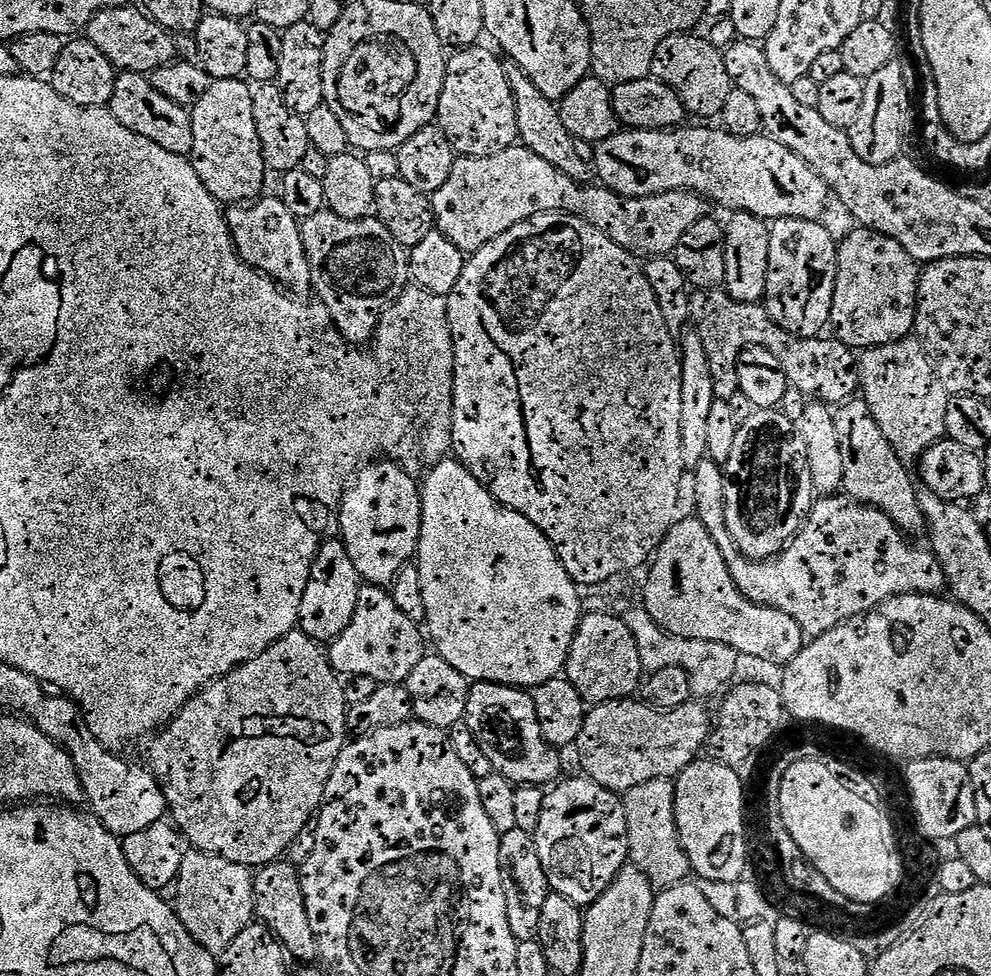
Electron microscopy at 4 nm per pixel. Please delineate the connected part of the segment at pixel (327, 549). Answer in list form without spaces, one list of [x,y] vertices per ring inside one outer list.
[[[325,539],[321,543],[318,554],[314,558],[314,566],[310,570],[310,582],[306,582],[306,590],[302,594],[300,607],[299,631],[305,632],[312,640],[331,642],[350,626],[350,618],[354,618],[354,610],[358,610],[358,594],[362,581],[358,570],[354,570],[354,562],[350,562],[350,554],[343,540]]]

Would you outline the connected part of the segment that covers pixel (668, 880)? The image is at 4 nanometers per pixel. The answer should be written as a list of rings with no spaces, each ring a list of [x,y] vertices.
[[[579,779],[568,780],[565,784],[557,783],[551,789],[553,792],[549,791],[545,795],[542,818],[538,818],[538,830],[534,833],[538,858],[542,858],[542,870],[546,870],[549,889],[555,895],[581,906],[594,903],[629,863],[628,852],[632,855],[631,863],[639,872],[646,874],[646,878],[657,889],[663,890],[672,888],[675,884],[683,884],[693,875],[692,864],[682,850],[682,842],[676,829],[676,786],[672,780],[642,782],[642,786],[634,786],[621,799],[617,793],[598,786],[593,780]]]

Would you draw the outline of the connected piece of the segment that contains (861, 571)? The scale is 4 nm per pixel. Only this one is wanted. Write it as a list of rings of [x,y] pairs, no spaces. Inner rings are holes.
[[[707,458],[698,462],[691,473],[692,492],[696,495],[695,519],[706,526],[710,538],[722,550],[722,558],[726,558],[726,566],[730,570],[730,578],[738,586],[738,590],[755,604],[767,608],[782,610],[782,614],[790,614],[798,626],[802,626],[805,637],[815,638],[834,630],[840,624],[846,624],[865,616],[877,608],[882,601],[891,596],[902,594],[922,594],[934,596],[943,593],[946,588],[944,567],[938,562],[936,553],[927,547],[919,548],[911,544],[909,537],[900,531],[898,525],[882,510],[870,505],[860,504],[845,494],[821,496],[813,503],[804,525],[797,530],[795,536],[784,545],[784,549],[771,560],[752,560],[737,548],[729,532],[729,517],[726,515],[724,500],[724,469]]]

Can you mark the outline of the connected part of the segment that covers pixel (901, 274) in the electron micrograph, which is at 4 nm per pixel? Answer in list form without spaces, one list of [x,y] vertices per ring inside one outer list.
[[[857,227],[845,240],[839,241],[836,253],[836,285],[830,321],[831,331],[836,331],[833,332],[835,339],[853,350],[877,348],[905,339],[916,326],[916,291],[920,288],[920,274],[918,261],[906,254],[894,238]]]

